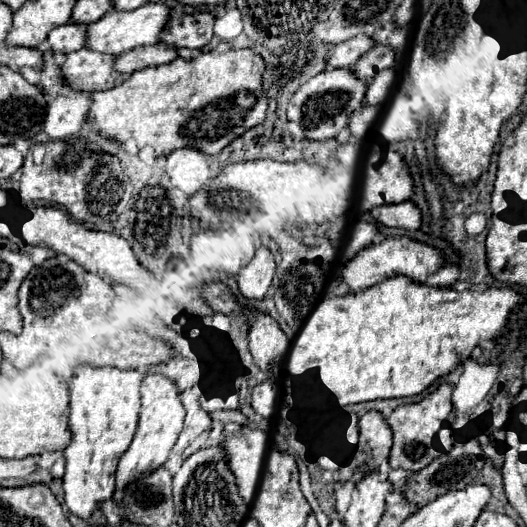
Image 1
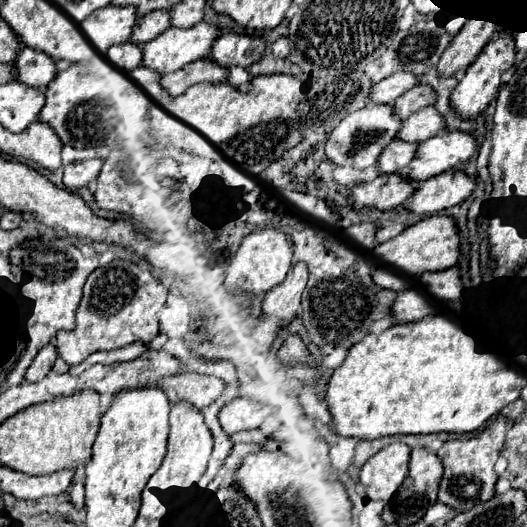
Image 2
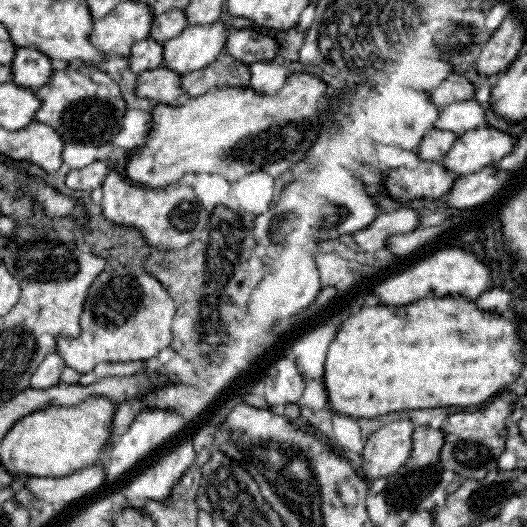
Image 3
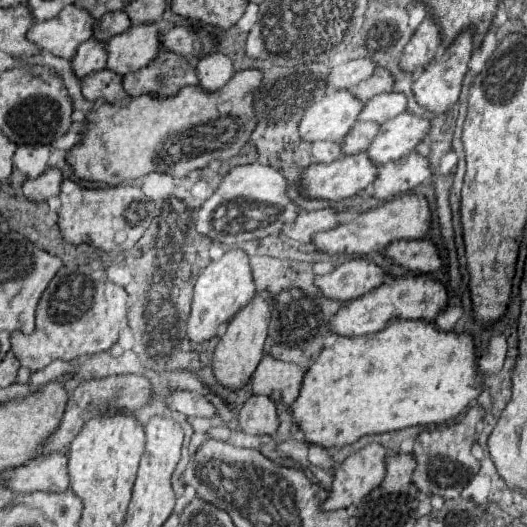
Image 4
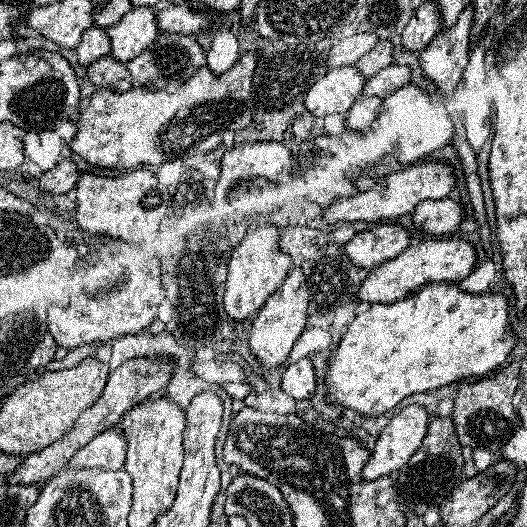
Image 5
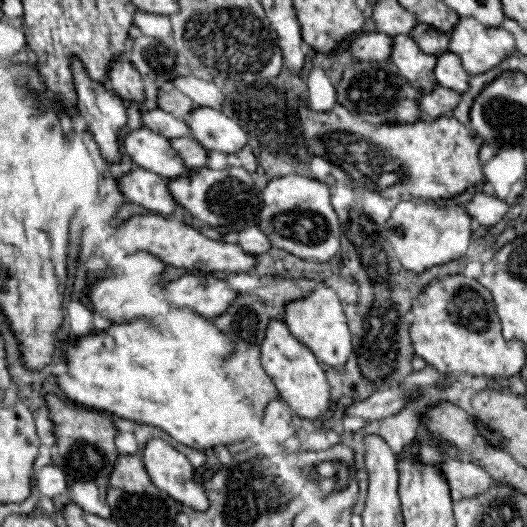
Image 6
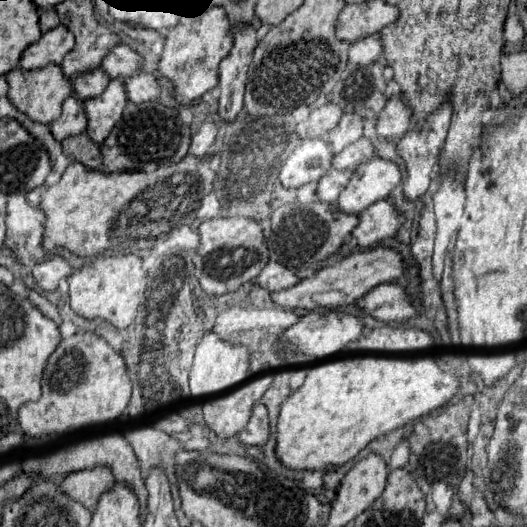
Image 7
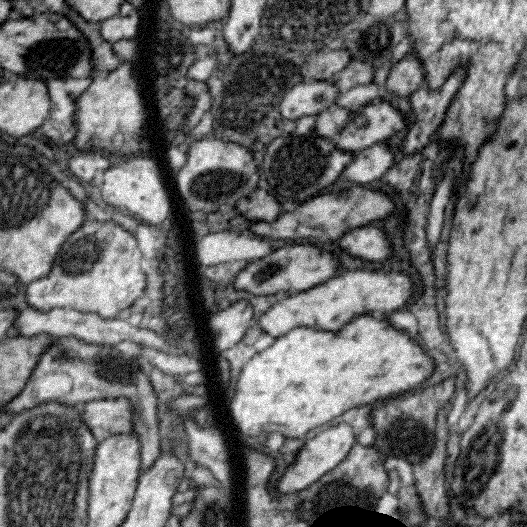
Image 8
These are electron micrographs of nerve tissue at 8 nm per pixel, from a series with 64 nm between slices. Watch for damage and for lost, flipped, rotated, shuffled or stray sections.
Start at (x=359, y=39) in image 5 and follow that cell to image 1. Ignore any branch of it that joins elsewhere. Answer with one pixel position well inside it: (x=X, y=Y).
(x=344, y=56)

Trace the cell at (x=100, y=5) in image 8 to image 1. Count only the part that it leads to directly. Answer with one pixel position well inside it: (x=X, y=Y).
(x=51, y=9)

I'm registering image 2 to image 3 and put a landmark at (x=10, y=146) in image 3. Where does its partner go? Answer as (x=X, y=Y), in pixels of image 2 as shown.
(x=6, y=149)

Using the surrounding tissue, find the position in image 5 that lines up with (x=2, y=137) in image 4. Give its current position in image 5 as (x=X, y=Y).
(x=15, y=125)

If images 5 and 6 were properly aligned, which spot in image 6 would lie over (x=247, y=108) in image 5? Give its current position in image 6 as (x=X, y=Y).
(x=296, y=140)

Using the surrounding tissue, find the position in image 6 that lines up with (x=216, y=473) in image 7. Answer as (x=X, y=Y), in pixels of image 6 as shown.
(x=324, y=469)

